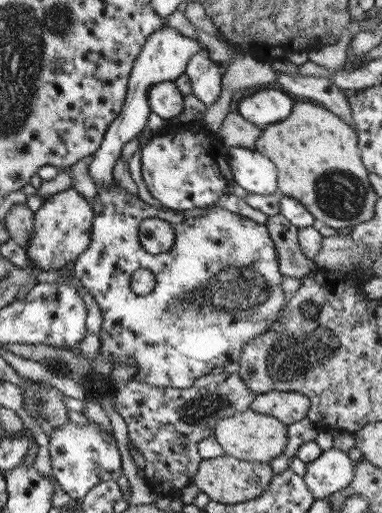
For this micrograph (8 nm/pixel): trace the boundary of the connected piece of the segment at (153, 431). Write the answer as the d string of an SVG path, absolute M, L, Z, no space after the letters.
M221 372L199 376L192 385L186 388L170 388L153 386L141 380L129 379L125 385L117 389L113 399L114 411L126 423L129 443L132 449L139 451L145 461L144 479L157 494L173 489L182 490L192 482L199 462L202 460L197 453L197 442L213 435L217 420L229 417L237 412L246 411L256 394L241 381L241 377Z

